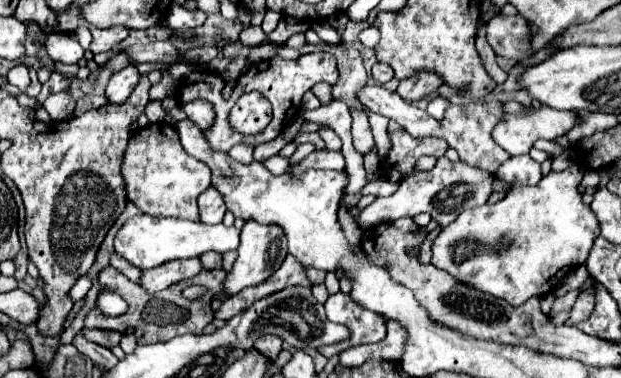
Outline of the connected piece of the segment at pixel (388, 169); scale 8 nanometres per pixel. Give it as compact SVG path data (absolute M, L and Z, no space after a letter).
M403 128L389 134L391 150L383 160L383 174L389 182L399 182L415 174L415 162L421 156L445 156L449 144L443 138L413 138Z

